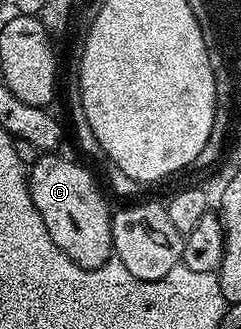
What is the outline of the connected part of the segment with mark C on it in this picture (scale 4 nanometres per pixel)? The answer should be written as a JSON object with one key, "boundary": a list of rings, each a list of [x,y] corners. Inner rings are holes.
{"boundary":[[[41,154],[28,169],[31,202],[51,234],[51,242],[84,268],[98,268],[113,256],[113,218],[97,180],[81,164],[61,154]]]}

